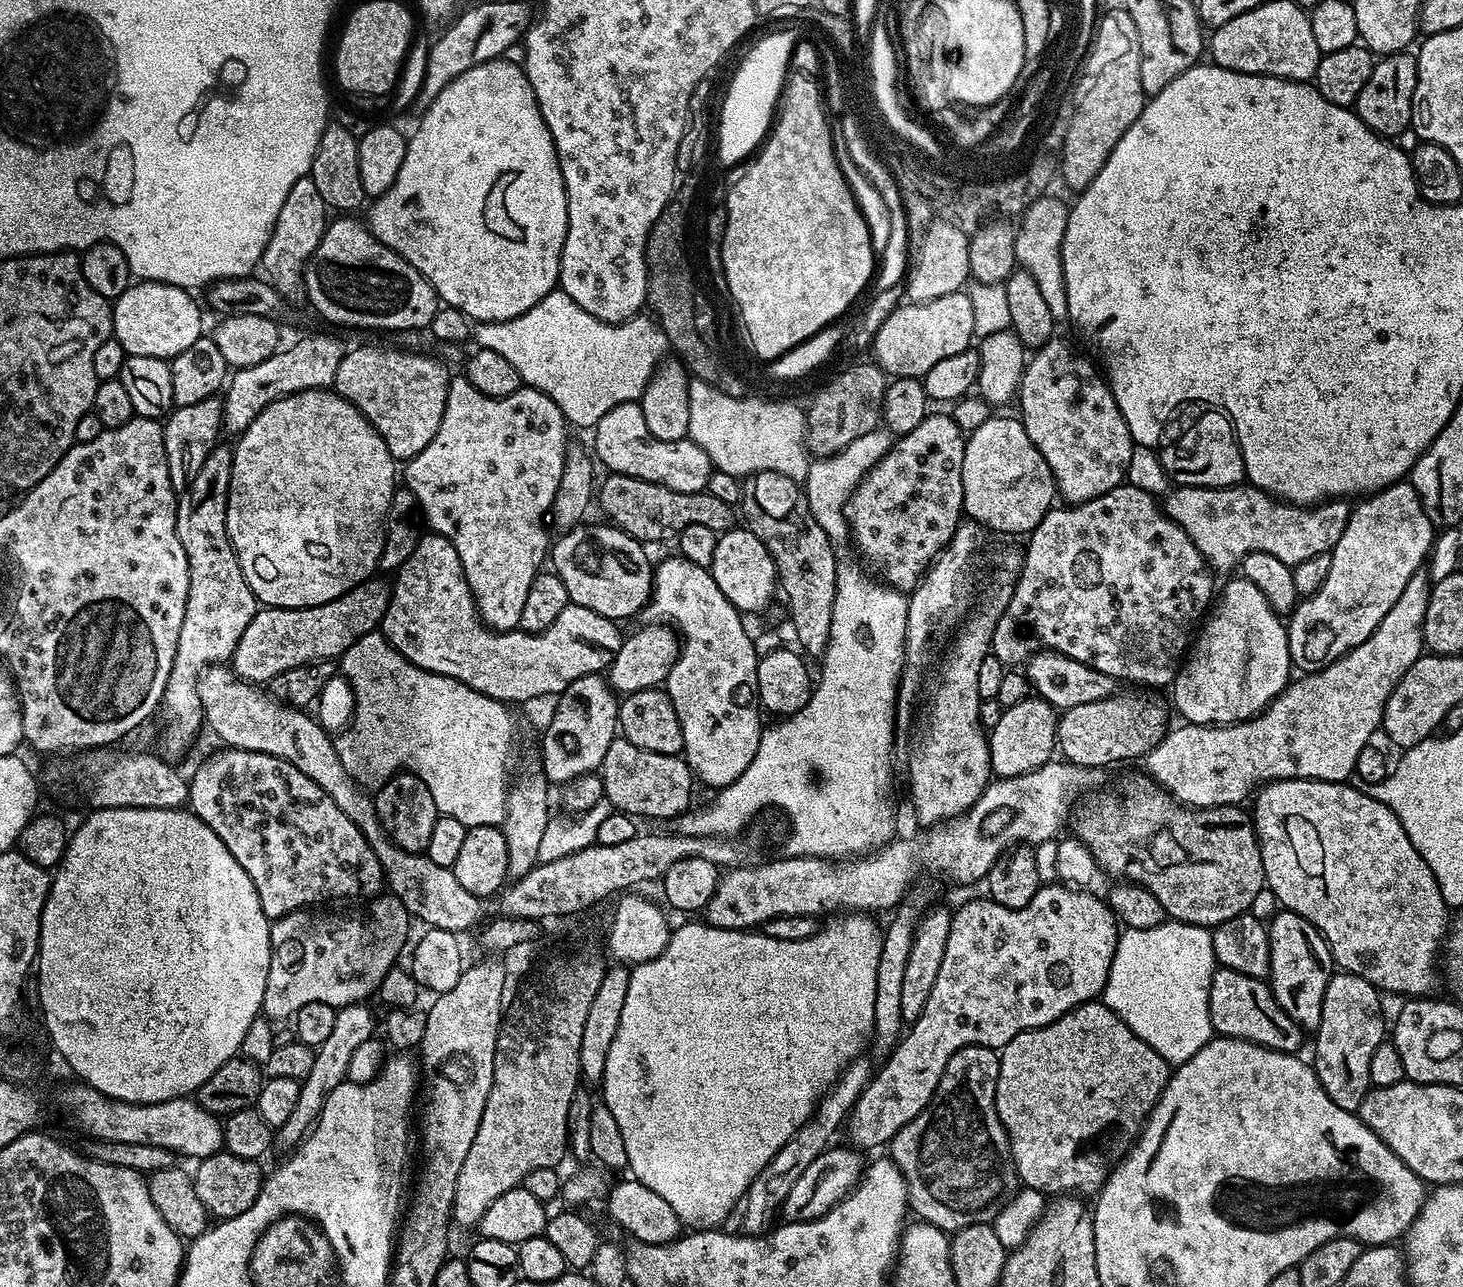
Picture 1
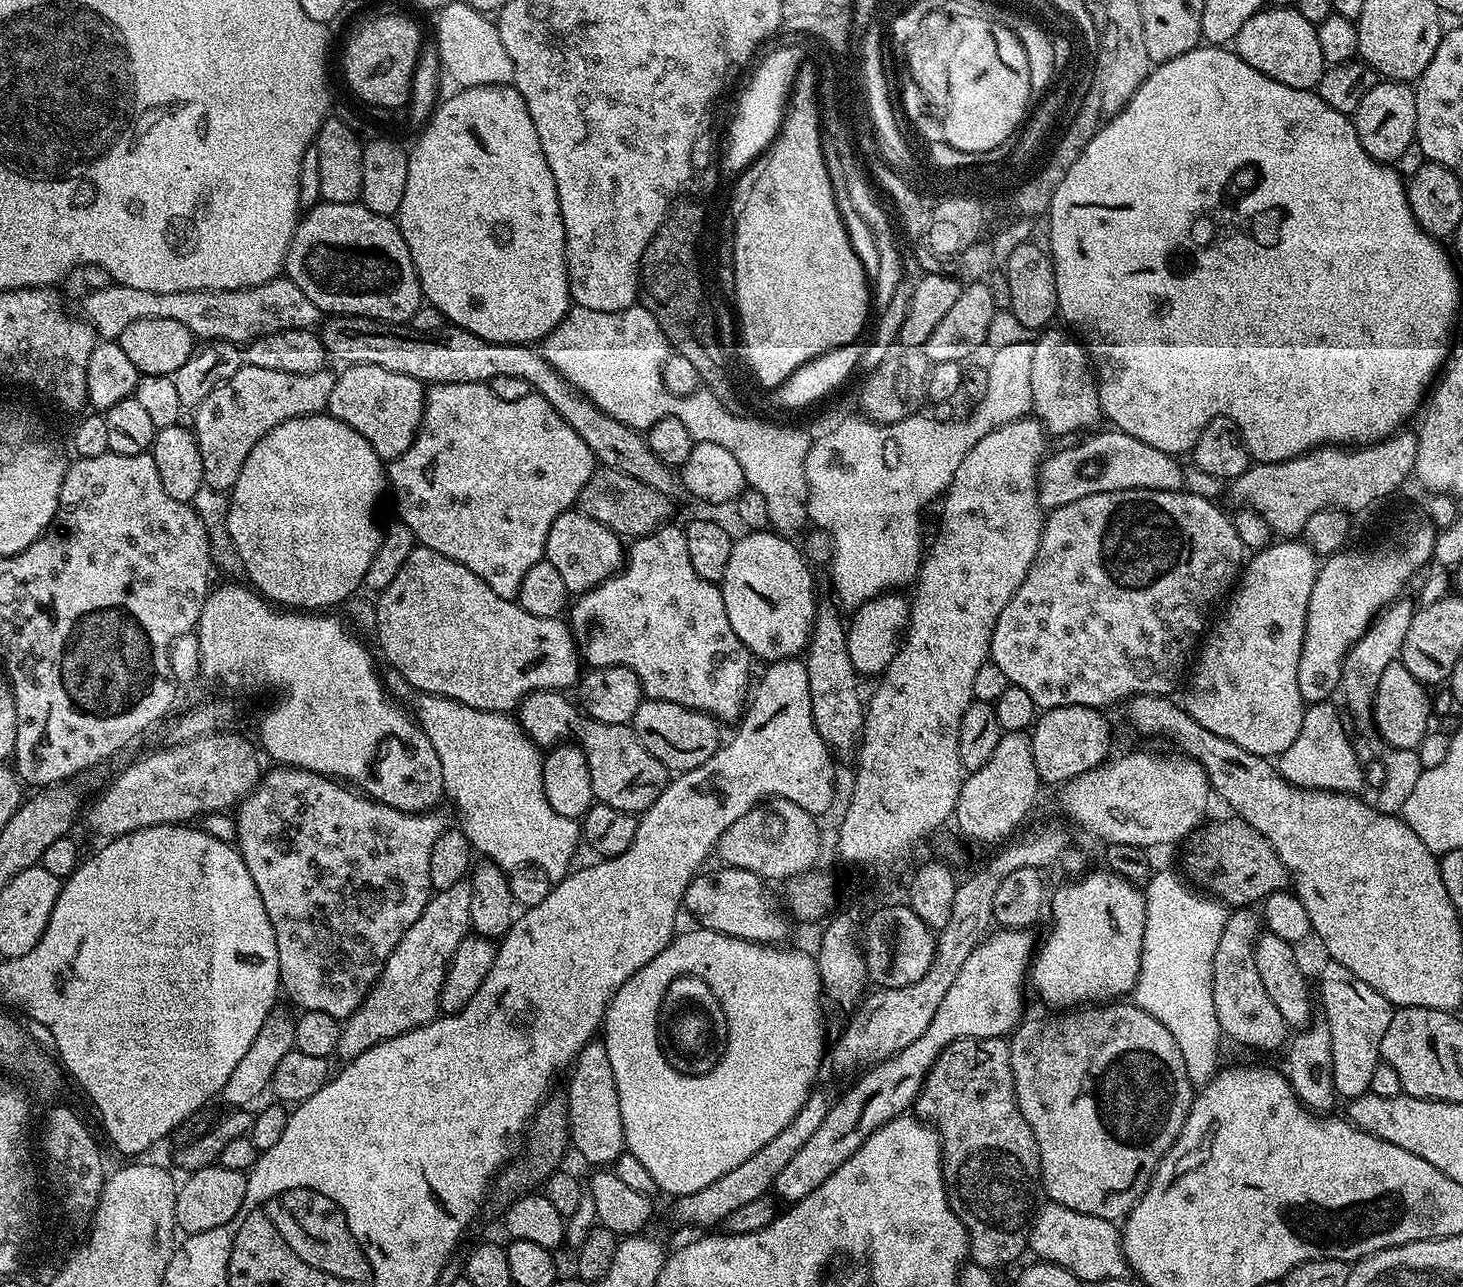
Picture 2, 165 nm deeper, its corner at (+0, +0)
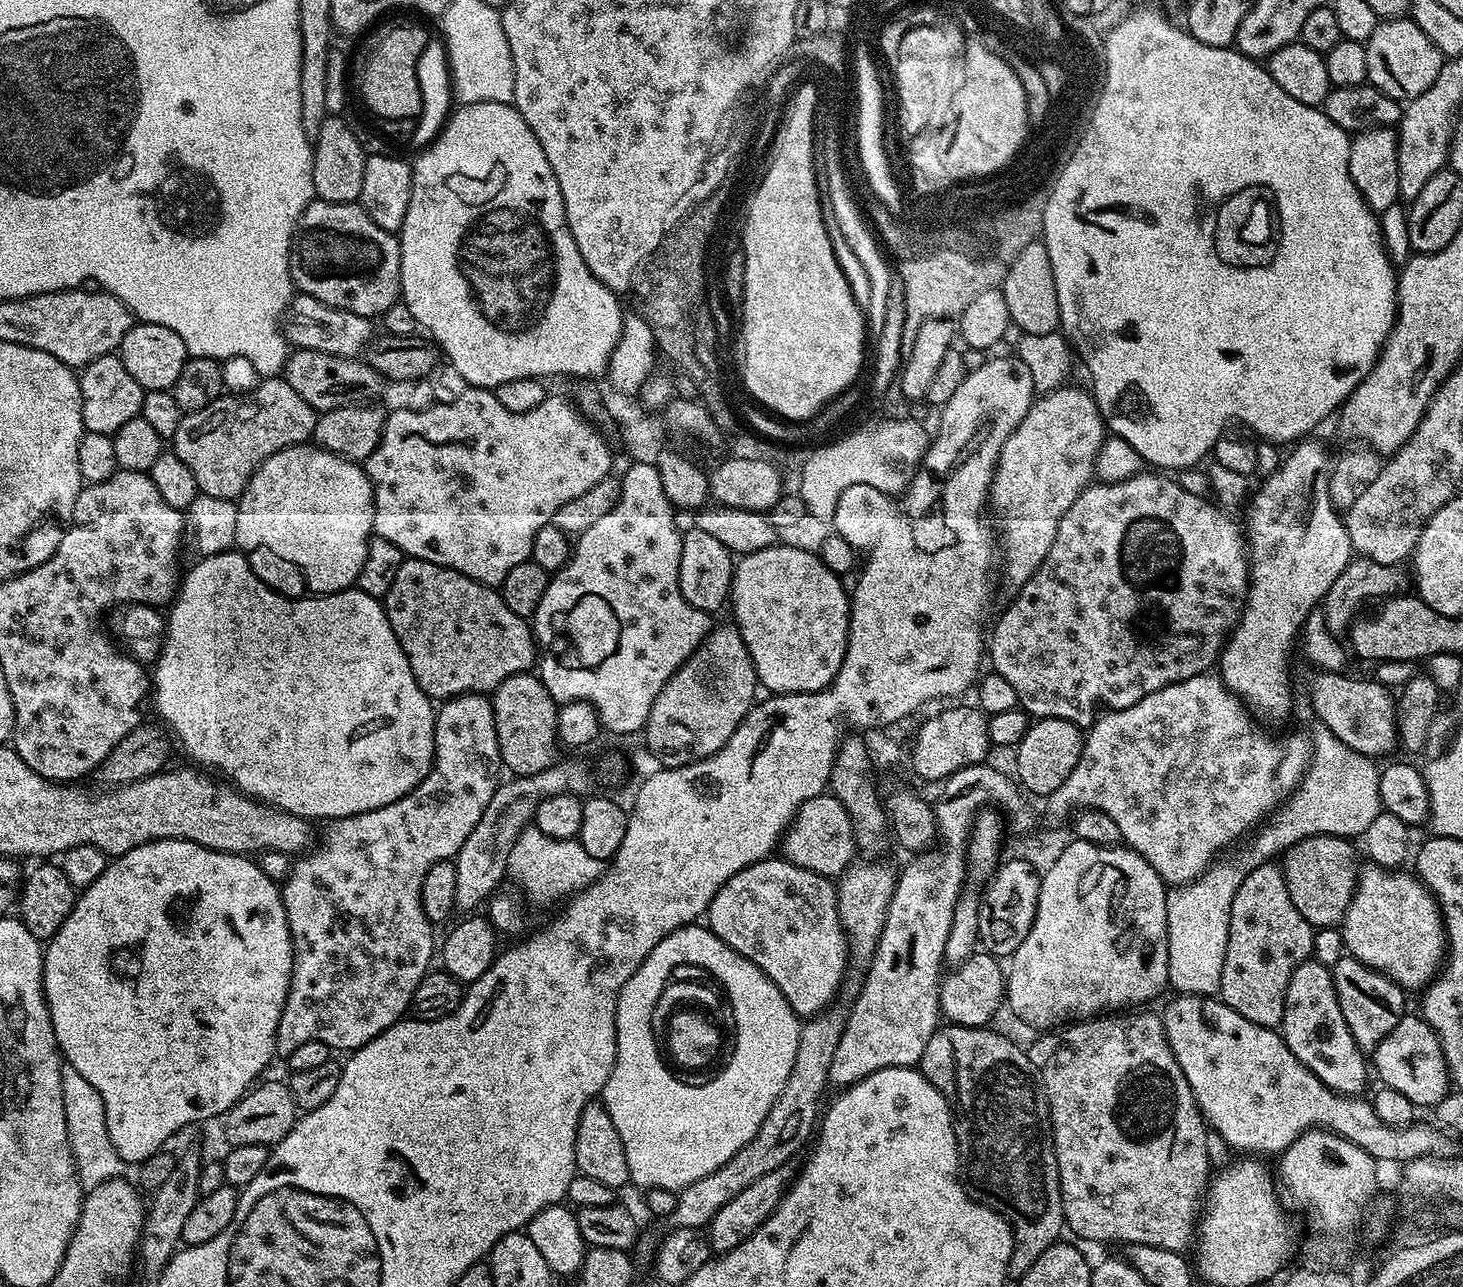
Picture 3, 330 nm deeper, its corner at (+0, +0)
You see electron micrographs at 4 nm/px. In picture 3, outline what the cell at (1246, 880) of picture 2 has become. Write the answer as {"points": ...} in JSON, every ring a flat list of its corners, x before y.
{"points":[[1307,836,1283,853,1282,867,1286,890,1290,890,1290,902,1294,902,1298,914,1302,914,1302,918,1306,918,1306,922,1310,922,1313,929,1337,927,1343,921,1346,910,1350,906,1358,875,1356,852,1352,849,1352,844,1351,839,1343,836]]}

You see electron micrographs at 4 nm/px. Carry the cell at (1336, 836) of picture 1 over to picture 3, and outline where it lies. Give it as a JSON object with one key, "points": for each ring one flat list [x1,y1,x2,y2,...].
{"points":[[1369,863,1367,867,1359,869,1352,901,1339,925,1340,936,1344,939,1344,951,1347,955,1358,958,1358,962,1388,976,1405,990,1423,989,1432,983,1446,956,1444,918,1440,915,1440,907,1428,887,1411,871,1408,873,1405,870,1382,868,1373,863]]}

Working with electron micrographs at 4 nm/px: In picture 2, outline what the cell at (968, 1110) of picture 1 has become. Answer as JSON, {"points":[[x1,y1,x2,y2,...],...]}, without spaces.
{"points":[[995,1036,994,1038,966,1038,965,1040,956,1040,952,1044,947,1044,945,1048,940,1052,940,1056,934,1063,932,1063,931,1068,928,1069,928,1076,924,1079,924,1085,920,1087,920,1095,916,1098,916,1103,914,1105,914,1112,919,1119,927,1122,931,1127,936,1129,937,1134,940,1135,940,1165,944,1171,944,1189,948,1195,948,1205,950,1210,954,1212,956,1217,962,1222,962,1226,968,1231,968,1238,970,1241,970,1256,975,1263,979,1264,982,1268,987,1268,989,1270,997,1270,1003,1264,1008,1264,1011,1260,1016,1260,1019,1258,1023,1252,1026,1252,1028,1248,1028,1229,1030,1227,1030,1221,1033,1219,1034,1213,1037,1211,1038,1203,1036,1204,1036,1192,1038,1196,1038,1189,1040,1188,1040,1155,1038,1154,1038,1148,1036,1146,1036,1139,1034,1134,1030,1130,1030,1126,1026,1122,1026,1118,1022,1118,1022,1110,1018,1106,1016,1101,1016,1091,1014,1090,1014,1078,1012,1077,1012,1071,1010,1070,1010,1050,1008,1049,1009,1041,1007,1039]]}

